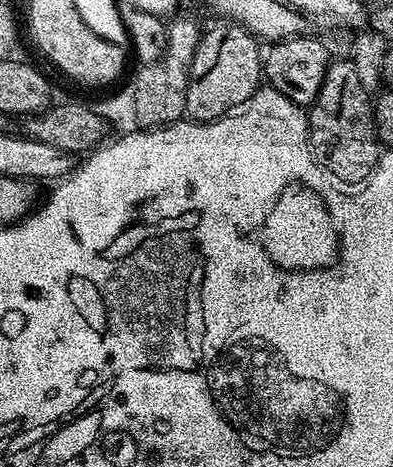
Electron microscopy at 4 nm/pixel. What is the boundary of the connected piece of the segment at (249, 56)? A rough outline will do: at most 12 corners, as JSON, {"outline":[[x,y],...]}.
{"outline":[[243,26],[201,35],[185,113],[214,122],[250,101],[264,50]]}

